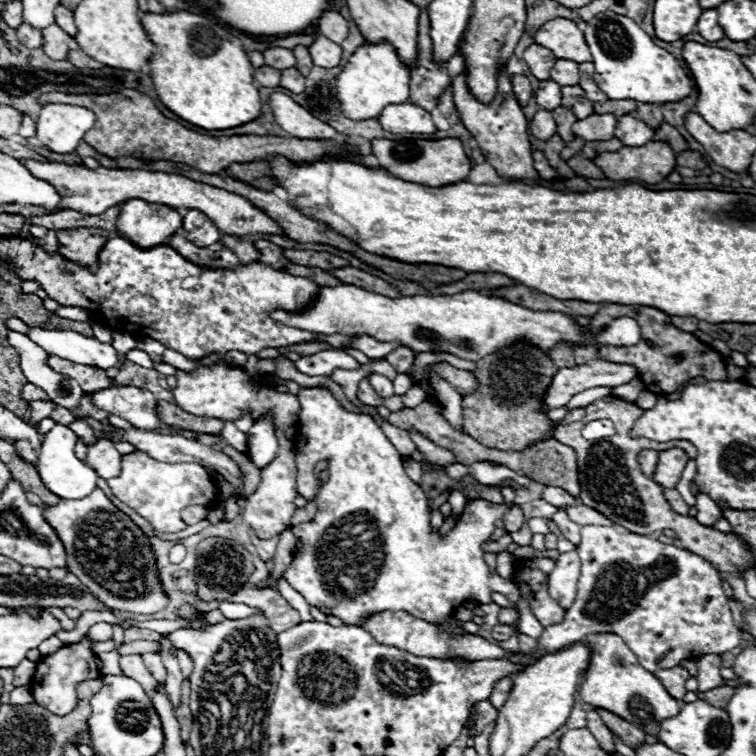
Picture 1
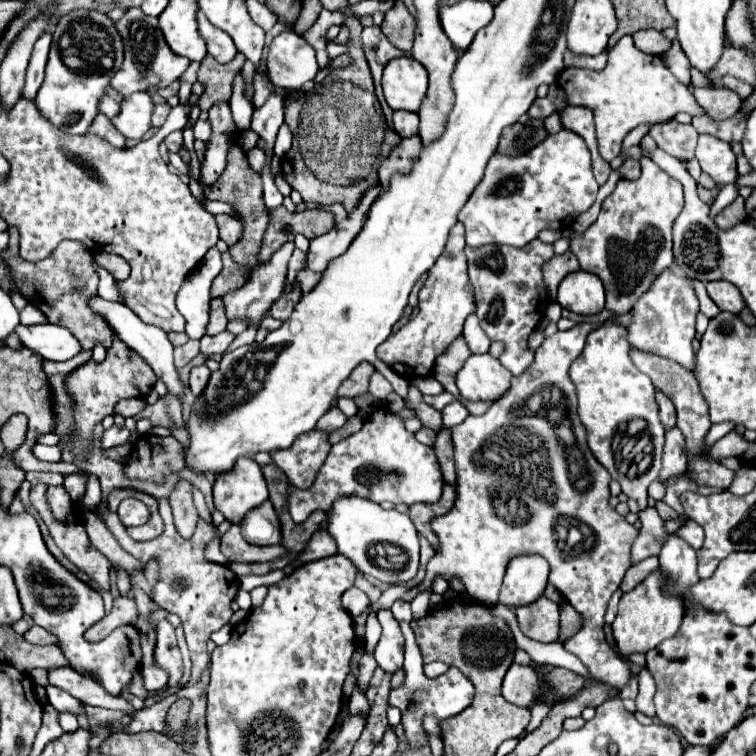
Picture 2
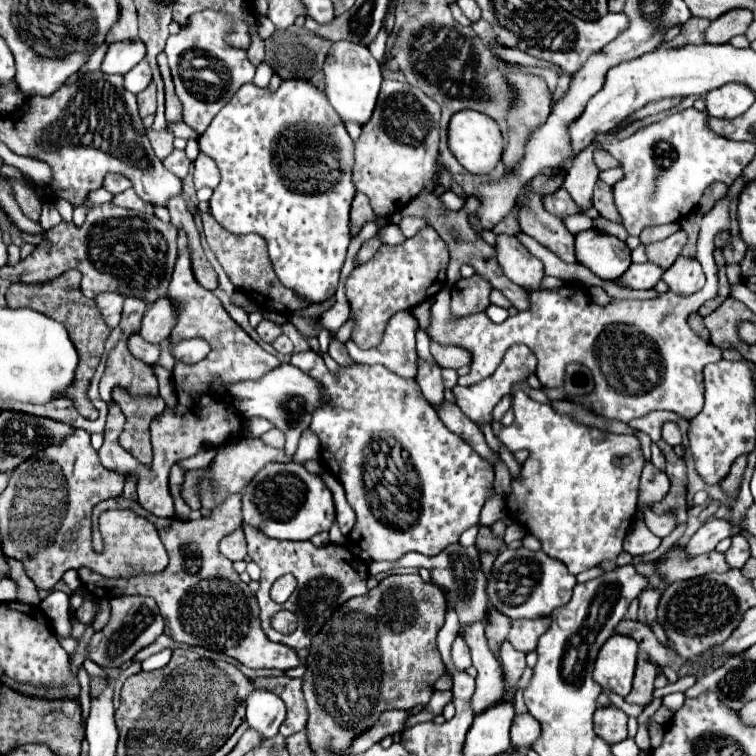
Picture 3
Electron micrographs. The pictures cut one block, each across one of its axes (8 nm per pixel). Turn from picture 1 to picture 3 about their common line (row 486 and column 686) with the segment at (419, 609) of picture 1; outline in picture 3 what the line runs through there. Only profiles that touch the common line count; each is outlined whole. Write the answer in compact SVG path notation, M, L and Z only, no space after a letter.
M738 178L734 182L734 186L728 190L728 196L722 198L712 208L712 212L708 212L702 220L696 258L700 260L706 276L706 283L700 291L692 296L676 296L674 292L666 292L654 300L614 300L608 306L598 306L590 300L584 286L564 286L564 288L540 290L540 292L530 294L530 310L518 312L516 316L508 316L502 324L494 324L484 312L472 314L468 318L452 320L452 316L450 316L451 291L448 286L444 286L436 294L436 302L432 304L432 322L430 322L428 336L440 344L452 344L452 346L466 348L474 356L470 372L466 376L458 378L460 386L472 386L472 384L488 378L498 368L502 356L506 354L506 350L512 344L526 344L538 358L536 374L538 374L538 380L544 388L556 388L564 382L566 364L578 362L578 364L588 366L594 374L596 388L592 394L588 394L588 398L576 398L572 402L580 402L604 418L630 422L632 418L644 416L654 410L670 410L670 412L676 412L680 418L690 420L704 406L702 370L708 362L722 360L722 350L714 348L710 342L702 340L696 332L692 332L688 326L688 316L692 312L696 312L707 300L717 296L718 278L716 278L716 262L714 262L714 248L716 246L712 240L718 232L729 231L728 204L730 204L732 196L740 190L740 186L742 186L742 178Z

